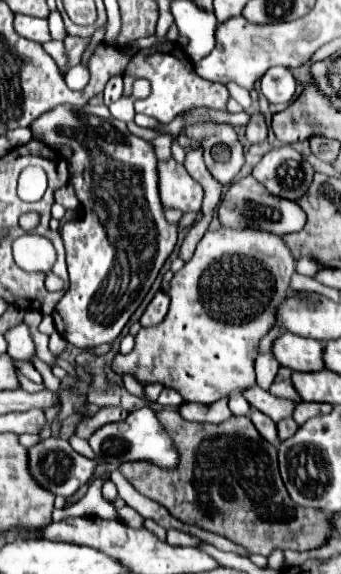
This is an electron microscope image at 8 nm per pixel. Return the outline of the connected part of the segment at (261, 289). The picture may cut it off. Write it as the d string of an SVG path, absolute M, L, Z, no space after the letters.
M219 226L219 230L207 232L201 238L201 242L195 250L195 256L169 282L167 294L171 298L171 308L169 308L167 318L155 328L141 328L141 334L135 336L135 348L129 354L117 354L113 358L113 370L119 372L119 374L131 372L133 376L137 376L137 380L141 384L159 382L167 388L177 390L183 396L185 402L201 402L201 404L213 404L219 398L225 398L229 394L243 392L243 390L255 386L255 368L253 368L253 364L255 364L255 358L257 358L259 340L275 326L275 310L279 308L279 302L283 302L283 298L287 298L287 290L289 290L289 282L291 282L293 274L295 274L295 258L291 254L291 250L287 250L287 244L283 242L283 238L277 236L277 234L267 234L263 230L251 230L251 228L225 228L225 226Z

